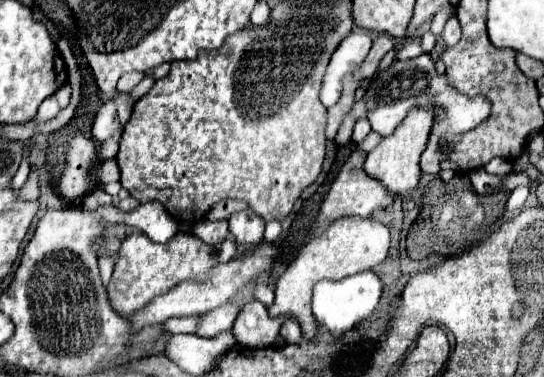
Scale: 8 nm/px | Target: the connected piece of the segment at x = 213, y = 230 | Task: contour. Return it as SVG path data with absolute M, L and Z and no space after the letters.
M204 219L194 225L197 226L193 227L193 233L210 245L216 245L229 234L228 222L226 220L210 221Z

